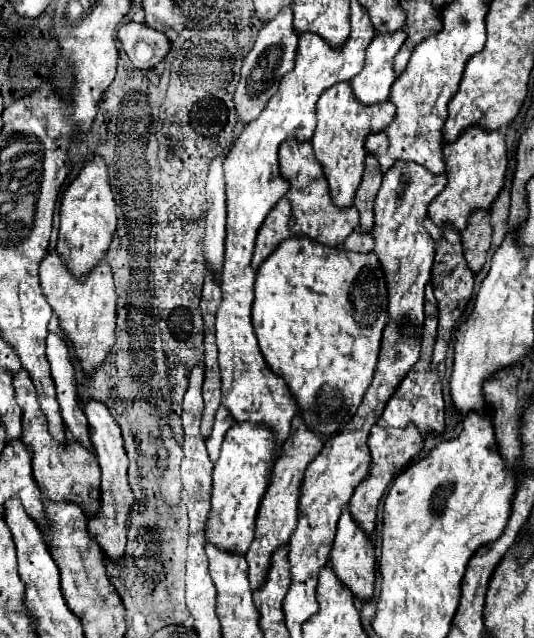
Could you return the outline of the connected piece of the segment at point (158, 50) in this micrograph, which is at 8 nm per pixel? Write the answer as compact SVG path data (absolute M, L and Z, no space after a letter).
M129 21L119 27L117 37L131 63L141 71L153 69L159 61L163 61L171 47L163 31L155 31L145 23Z

